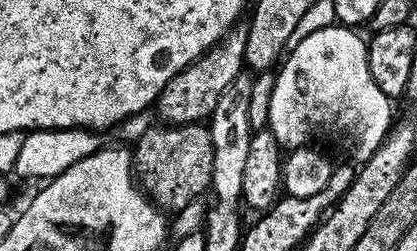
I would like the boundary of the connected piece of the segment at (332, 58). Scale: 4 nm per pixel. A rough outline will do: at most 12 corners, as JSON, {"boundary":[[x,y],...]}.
{"boundary":[[305,32],[276,73],[272,117],[296,147],[352,133],[363,163],[394,124],[368,46]]}

